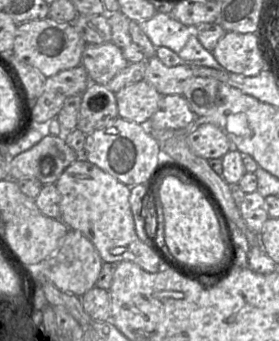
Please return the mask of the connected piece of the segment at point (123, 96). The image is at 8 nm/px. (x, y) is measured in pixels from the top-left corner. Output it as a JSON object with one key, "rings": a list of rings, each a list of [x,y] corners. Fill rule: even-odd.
{"rings":[[[145,80],[129,84],[115,93],[118,116],[141,125],[147,125],[163,97]]]}

